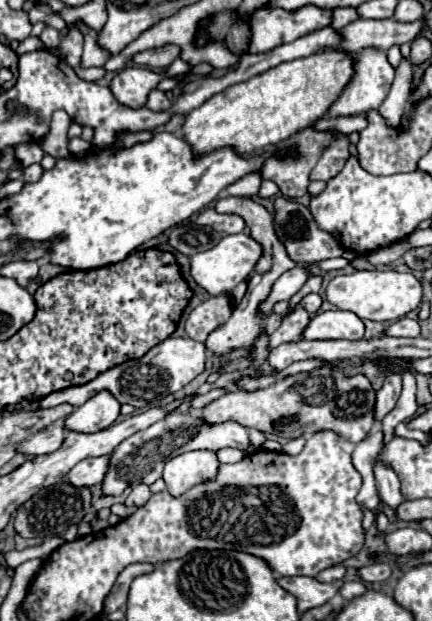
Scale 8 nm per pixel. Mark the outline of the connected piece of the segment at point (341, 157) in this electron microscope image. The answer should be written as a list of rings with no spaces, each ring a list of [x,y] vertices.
[[[336,133],[336,141],[324,151],[324,155],[320,157],[318,165],[312,171],[312,181],[328,181],[334,175],[338,175],[344,169],[346,159],[350,157],[348,153],[348,139],[346,135]]]

